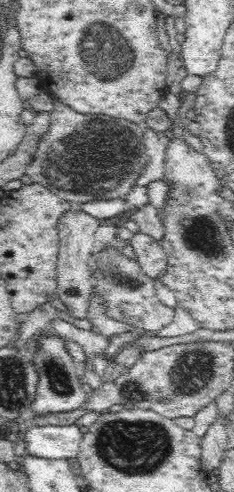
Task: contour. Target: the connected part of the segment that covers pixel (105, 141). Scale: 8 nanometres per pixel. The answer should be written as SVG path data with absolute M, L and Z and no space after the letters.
M49 92L49 95L53 99L50 125L40 138L33 164L26 167L31 181L49 188L55 195L73 204L93 201L93 199L111 199L119 195L125 195L128 205L136 209L149 204L145 180L138 181L141 169L148 168L141 161L145 159L147 153L141 151L141 139L135 137L129 131L129 127L123 127L121 124L127 123L127 120L103 113L79 113L63 103L54 93Z

